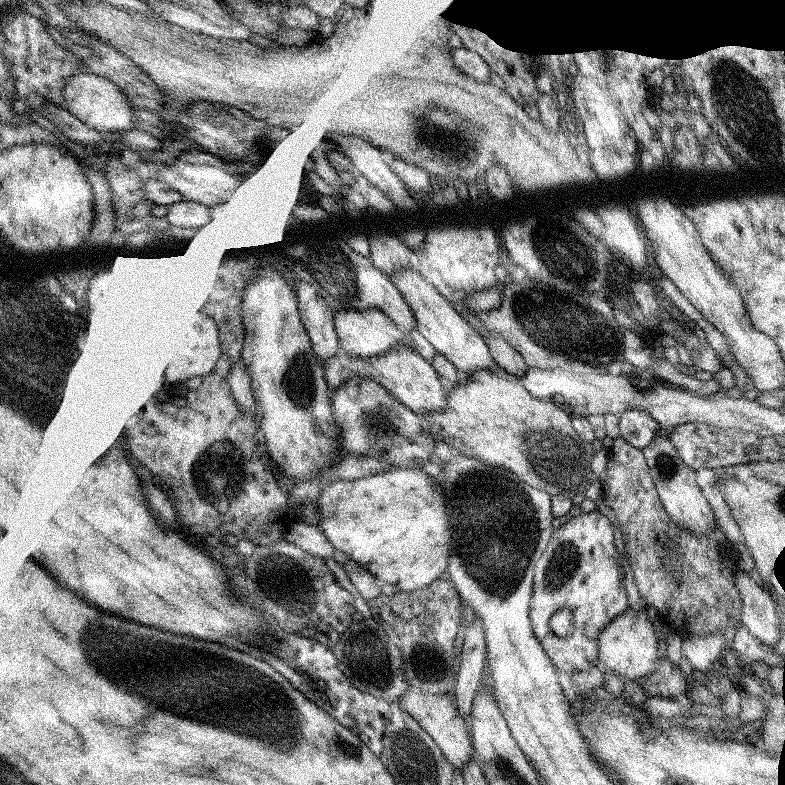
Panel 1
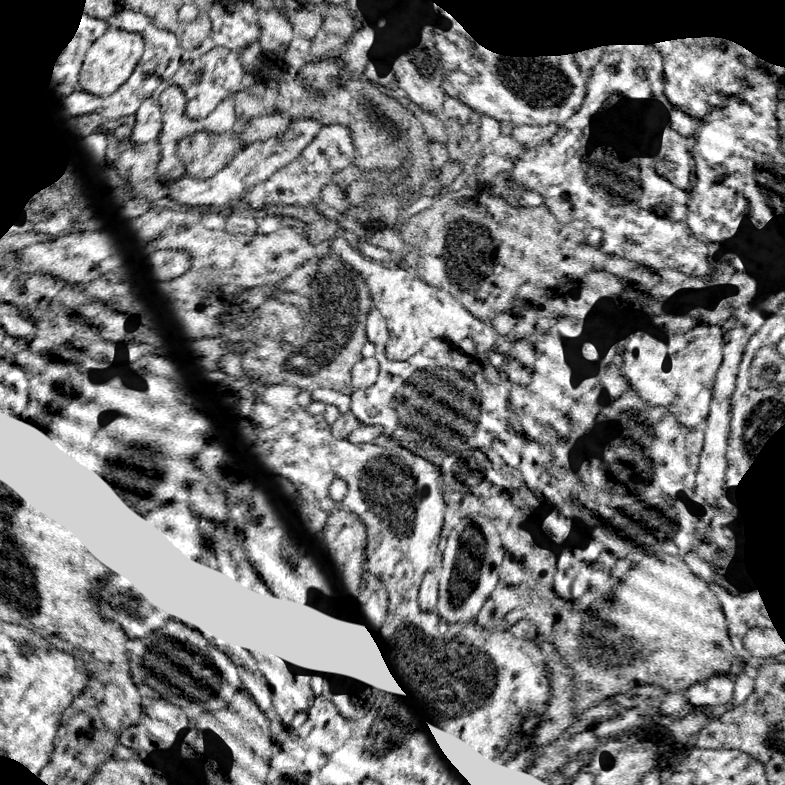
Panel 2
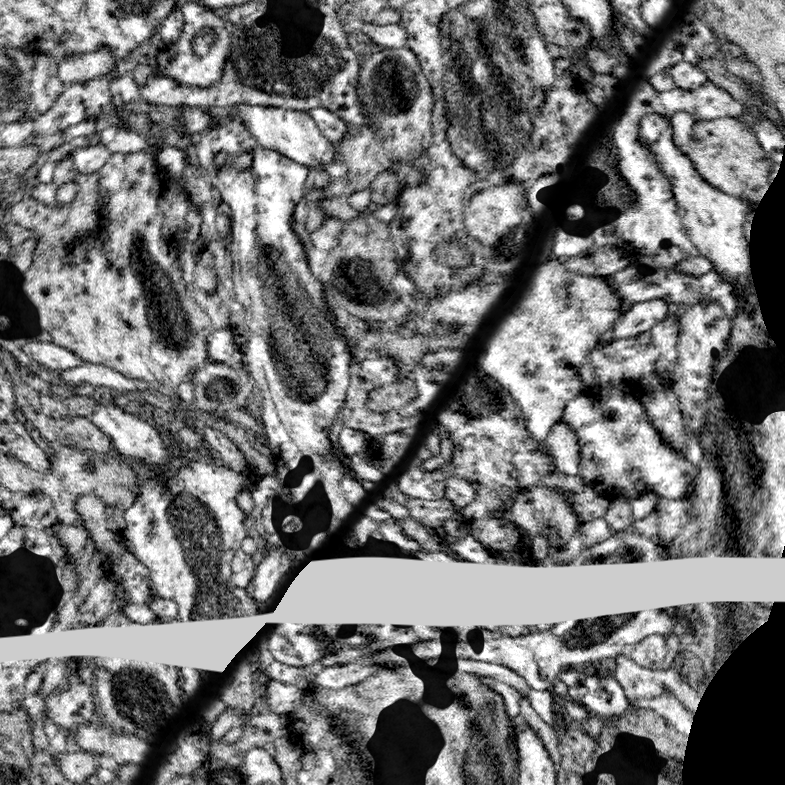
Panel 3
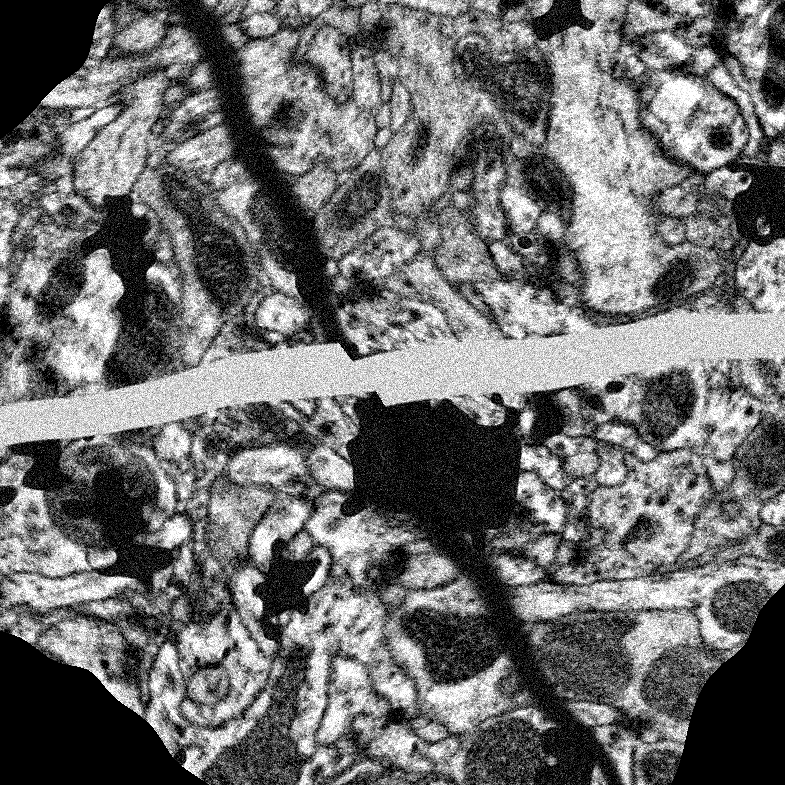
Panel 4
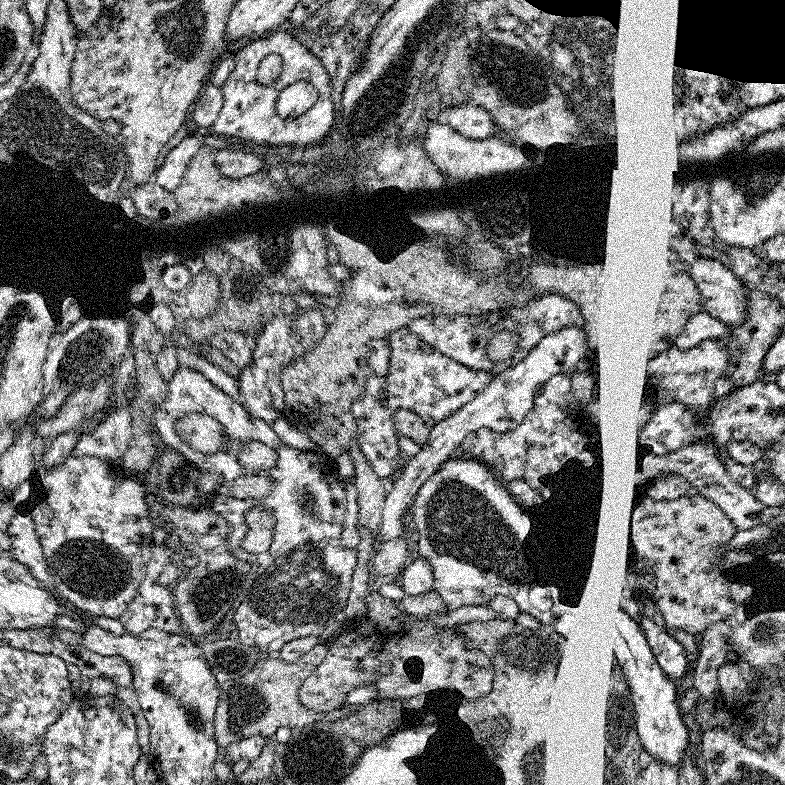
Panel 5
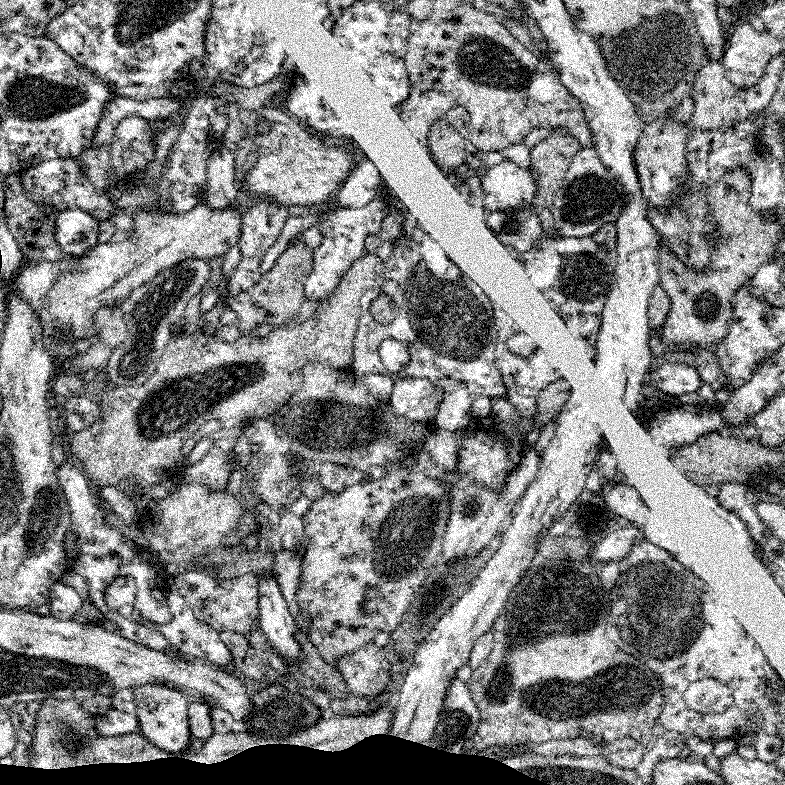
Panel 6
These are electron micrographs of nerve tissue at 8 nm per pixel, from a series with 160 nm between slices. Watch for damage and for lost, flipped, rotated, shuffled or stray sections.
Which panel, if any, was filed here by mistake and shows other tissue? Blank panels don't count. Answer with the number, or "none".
1

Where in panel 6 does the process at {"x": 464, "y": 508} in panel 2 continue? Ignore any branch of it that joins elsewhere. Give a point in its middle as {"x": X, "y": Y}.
{"x": 549, "y": 160}

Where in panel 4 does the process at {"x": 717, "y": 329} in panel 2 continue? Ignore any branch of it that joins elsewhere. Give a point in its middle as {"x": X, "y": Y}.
{"x": 685, "y": 400}

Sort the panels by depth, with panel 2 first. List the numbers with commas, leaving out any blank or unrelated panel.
2, 6, 4, 5, 3

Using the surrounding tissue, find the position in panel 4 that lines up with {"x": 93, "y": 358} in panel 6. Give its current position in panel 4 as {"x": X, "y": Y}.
{"x": 494, "y": 19}

